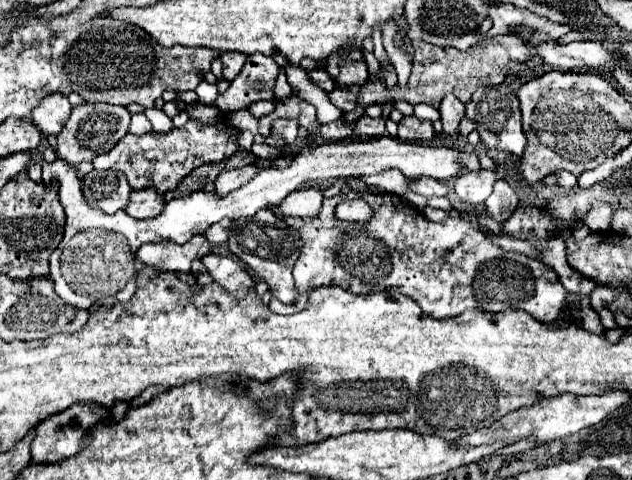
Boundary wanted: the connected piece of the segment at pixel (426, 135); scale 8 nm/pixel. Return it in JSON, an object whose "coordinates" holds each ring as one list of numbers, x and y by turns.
{"coordinates":[[416,115,412,117,404,117,398,123,398,139,404,139,408,143,418,143,418,141,430,141,434,137,434,129,432,129,432,121,424,121,418,119]]}

